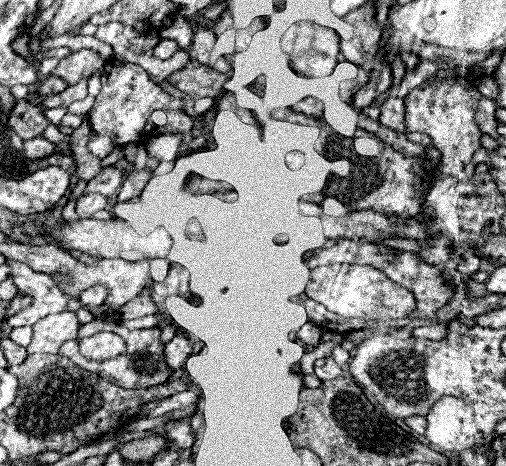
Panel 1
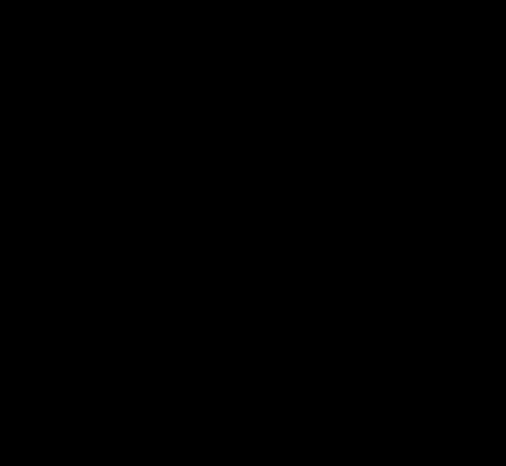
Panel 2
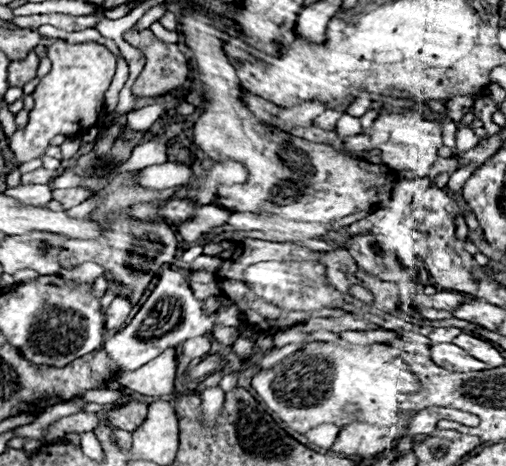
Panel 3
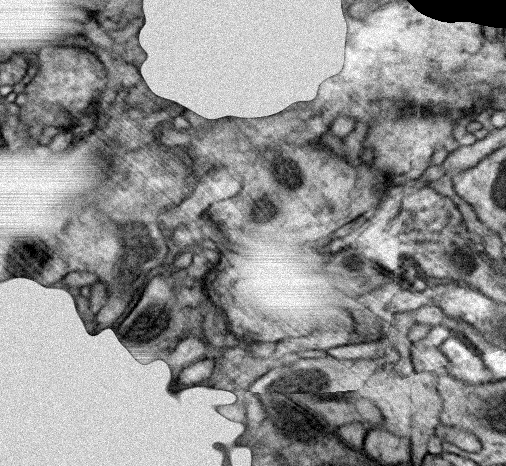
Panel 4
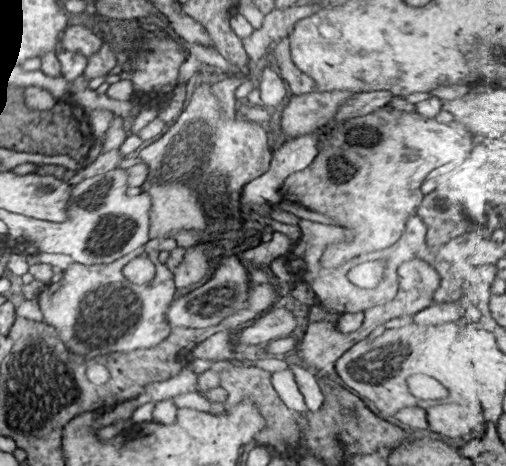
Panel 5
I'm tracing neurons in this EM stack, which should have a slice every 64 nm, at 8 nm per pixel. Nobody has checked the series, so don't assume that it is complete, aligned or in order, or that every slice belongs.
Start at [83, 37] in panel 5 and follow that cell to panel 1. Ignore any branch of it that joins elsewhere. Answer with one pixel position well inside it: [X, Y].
[82, 64]

